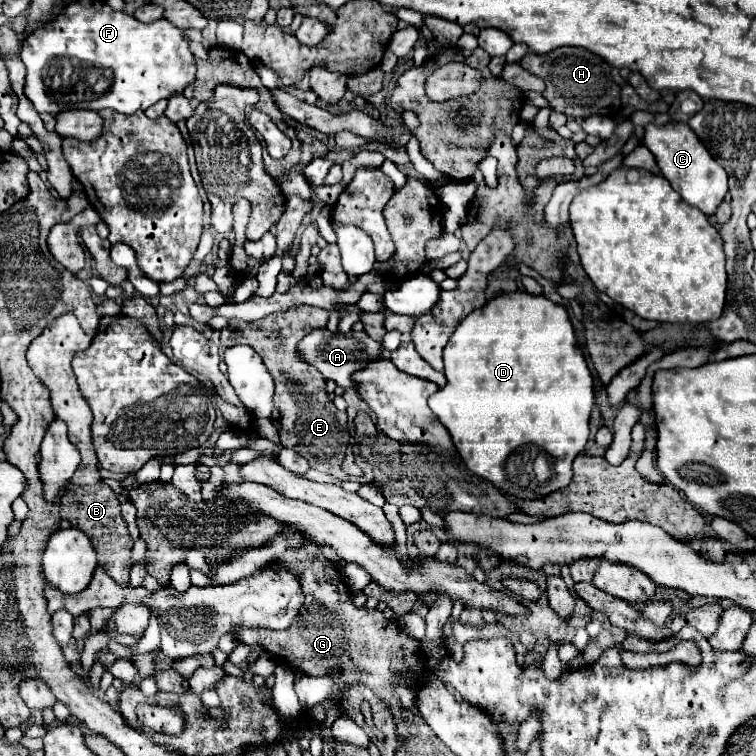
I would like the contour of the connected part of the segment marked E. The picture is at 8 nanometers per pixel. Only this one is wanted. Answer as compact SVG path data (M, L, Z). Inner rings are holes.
M297 307L289 309L285 313L273 313L259 321L251 323L239 323L233 325L233 319L229 321L229 327L221 331L223 345L233 343L247 343L251 345L263 359L265 367L273 375L275 381L275 395L273 395L273 415L271 421L279 429L281 443L287 449L293 449L295 453L303 455L309 465L321 473L329 473L337 477L339 481L349 479L347 473L343 473L341 463L345 461L345 451L349 445L349 429L347 429L347 413L335 409L335 405L327 399L323 377L317 375L317 371L311 365L305 365L305 361L297 361L297 341L309 333L309 329L327 325L329 313L319 307ZM231 327L241 329L239 337L233 337L229 331Z

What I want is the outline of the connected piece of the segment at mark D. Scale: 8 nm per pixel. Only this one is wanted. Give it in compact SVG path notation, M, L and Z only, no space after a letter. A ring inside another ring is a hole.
M505 293L493 301L489 301L485 307L473 311L469 317L465 317L457 331L451 335L447 347L443 349L443 359L445 359L445 377L447 377L447 385L441 387L437 393L433 393L429 397L429 407L433 409L433 413L439 417L439 421L447 427L451 439L455 441L455 451L461 459L461 463L477 477L493 483L503 495L509 497L517 497L523 501L531 501L531 499L539 499L545 497L557 489L563 489L571 483L573 471L571 471L571 463L573 459L583 451L587 439L589 439L589 415L591 415L591 407L593 407L593 375L589 371L587 359L583 355L583 351L577 347L575 341L575 331L571 327L569 315L565 311L565 307L545 299L543 295L533 297L529 293ZM523 445L535 445L539 451L545 451L547 455L553 457L553 477L545 483L539 483L535 477L523 477Z

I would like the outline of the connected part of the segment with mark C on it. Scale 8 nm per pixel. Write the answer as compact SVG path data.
M687 123L647 125L643 145L655 155L661 175L671 183L671 187L689 205L701 209L709 219L713 219L719 203L727 193L727 173L717 161L713 161L713 157L709 157L709 151L701 145L693 129L689 129Z

